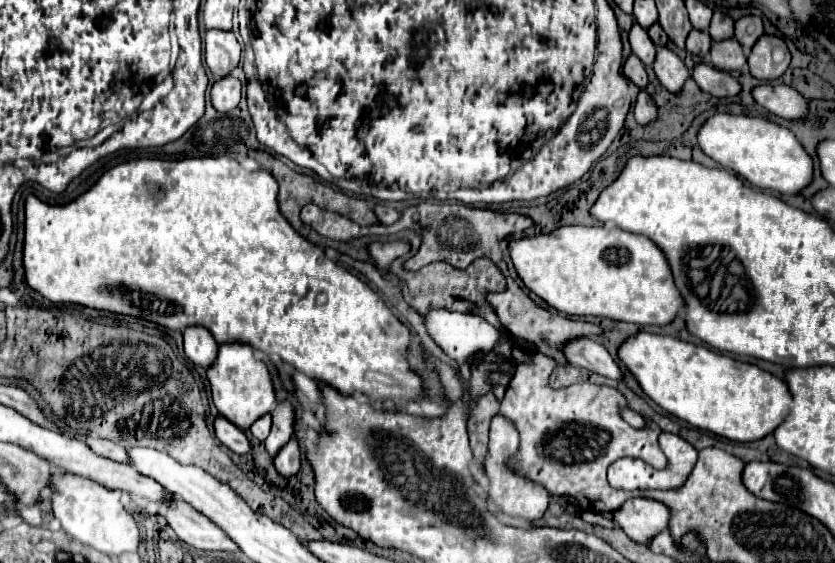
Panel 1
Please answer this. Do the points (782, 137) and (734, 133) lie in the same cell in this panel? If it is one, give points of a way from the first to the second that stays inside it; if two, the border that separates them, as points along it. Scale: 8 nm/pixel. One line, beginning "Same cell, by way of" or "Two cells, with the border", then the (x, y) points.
Same cell, by way of (780, 141)

